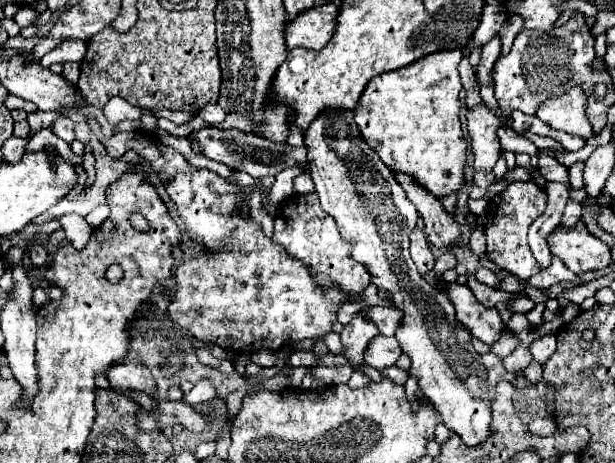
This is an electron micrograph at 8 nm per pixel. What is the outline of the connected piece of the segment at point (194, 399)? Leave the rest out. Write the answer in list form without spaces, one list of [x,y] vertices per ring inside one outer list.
[[[202,379],[202,381],[198,381],[198,383],[194,385],[194,389],[192,389],[190,393],[184,395],[184,401],[194,407],[194,405],[198,405],[198,403],[204,403],[206,399],[212,399],[212,397],[214,397],[214,387],[212,387],[212,383],[210,383],[208,379]]]

